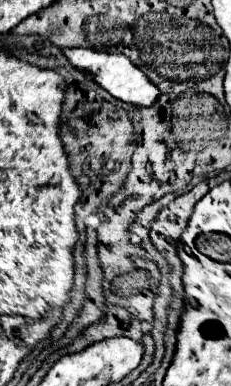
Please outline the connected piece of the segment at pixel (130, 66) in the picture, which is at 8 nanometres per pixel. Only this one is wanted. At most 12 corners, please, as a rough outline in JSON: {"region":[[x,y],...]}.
{"region":[[62,49],[114,99],[148,107],[158,87],[126,55]]}

